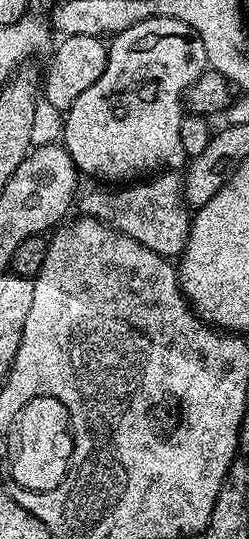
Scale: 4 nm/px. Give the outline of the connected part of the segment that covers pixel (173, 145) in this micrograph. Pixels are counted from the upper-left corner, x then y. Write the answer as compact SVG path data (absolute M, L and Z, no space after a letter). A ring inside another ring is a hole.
M156 16L152 19L146 19L144 22L136 23L130 26L128 30L124 30L111 39L107 47L107 58L104 73L100 74L100 78L88 86L87 90L76 98L76 101L67 109L63 119L62 129L62 145L66 152L72 158L74 167L83 175L90 175L96 178L112 181L112 184L122 184L132 182L141 178L146 178L163 171L181 169L187 161L187 156L182 148L180 139L180 122L184 115L184 106L182 103L183 94L186 88L192 82L198 80L200 74L207 68L207 51L204 50L204 42L200 36L186 23L180 22L178 19L160 18Z

